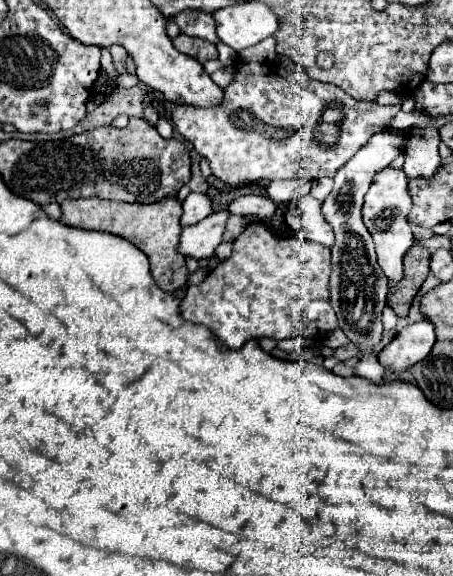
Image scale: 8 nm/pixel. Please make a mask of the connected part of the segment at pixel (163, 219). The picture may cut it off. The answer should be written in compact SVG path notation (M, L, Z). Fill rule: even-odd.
M81 198L81 200L61 202L59 222L73 228L117 234L133 242L139 250L147 254L155 284L163 292L175 292L185 284L185 278L187 278L185 260L177 252L179 234L183 230L179 224L179 218L181 218L181 202L177 202L175 198L167 198L155 204L127 204L127 202L113 202L113 200L101 200L101 198Z

